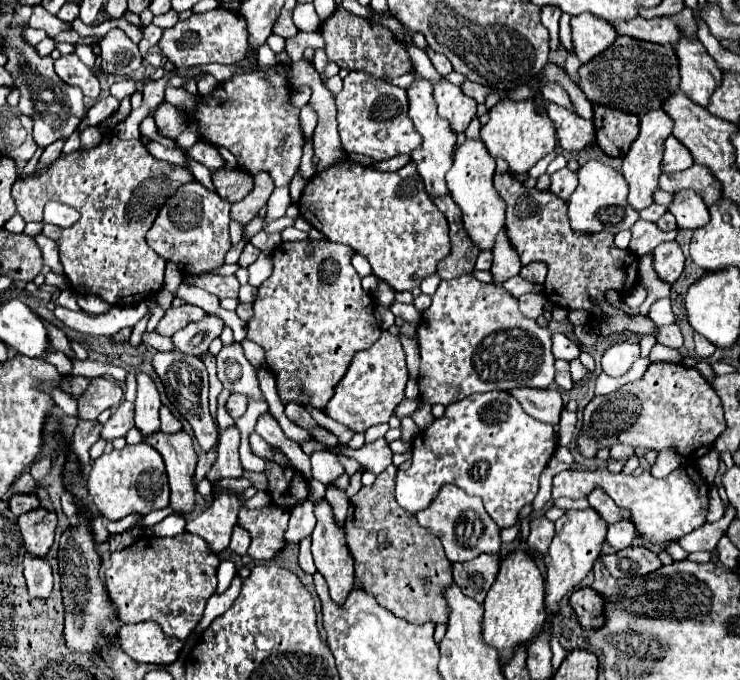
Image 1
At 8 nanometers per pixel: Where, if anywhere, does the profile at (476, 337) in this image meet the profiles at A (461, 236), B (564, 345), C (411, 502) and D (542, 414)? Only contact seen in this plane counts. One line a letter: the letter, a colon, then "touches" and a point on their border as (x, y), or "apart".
A: touches (457, 277)
B: touches (551, 347)
C: touches (477, 393)
D: touches (528, 387)

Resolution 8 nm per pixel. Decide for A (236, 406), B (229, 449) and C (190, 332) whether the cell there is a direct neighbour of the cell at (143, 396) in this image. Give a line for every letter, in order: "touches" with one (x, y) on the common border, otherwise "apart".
A: apart
B: apart
C: apart

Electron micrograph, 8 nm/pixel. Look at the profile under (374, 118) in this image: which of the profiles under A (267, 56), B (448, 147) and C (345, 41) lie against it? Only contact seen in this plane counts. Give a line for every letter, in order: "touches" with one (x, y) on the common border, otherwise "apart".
A: apart
B: touches (413, 123)
C: touches (368, 73)

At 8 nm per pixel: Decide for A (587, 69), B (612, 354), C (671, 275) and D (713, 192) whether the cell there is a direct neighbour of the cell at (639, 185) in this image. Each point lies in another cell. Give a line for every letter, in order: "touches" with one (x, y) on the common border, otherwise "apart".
A: touches (651, 110)
B: apart
C: apart
D: touches (659, 180)

